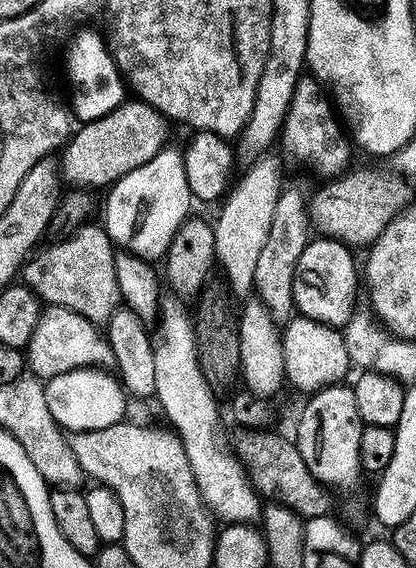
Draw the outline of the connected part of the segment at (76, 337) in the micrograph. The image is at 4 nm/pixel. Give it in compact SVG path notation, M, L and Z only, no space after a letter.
M44 307L25 349L25 364L30 375L46 382L57 374L78 368L110 369L114 365L113 350L106 335L96 325L71 309Z

